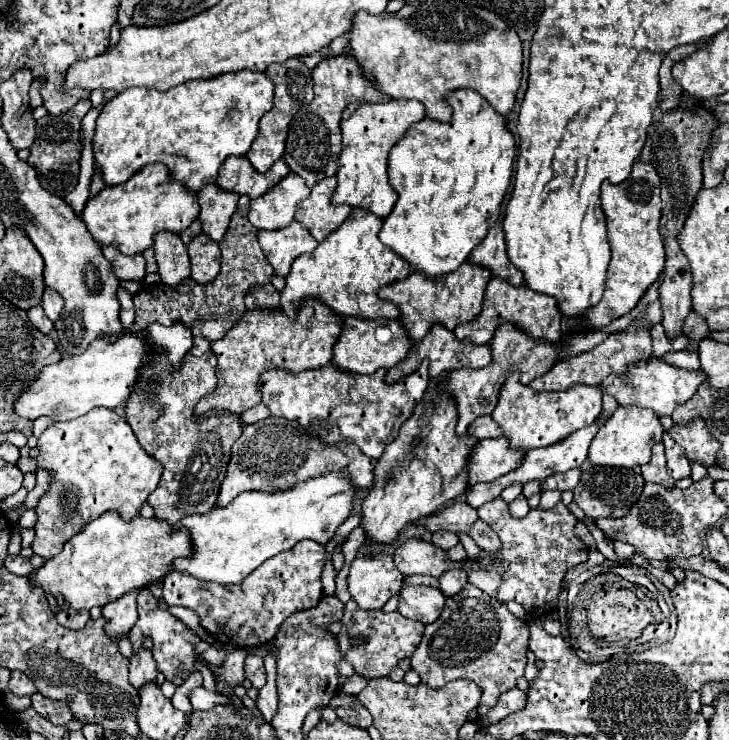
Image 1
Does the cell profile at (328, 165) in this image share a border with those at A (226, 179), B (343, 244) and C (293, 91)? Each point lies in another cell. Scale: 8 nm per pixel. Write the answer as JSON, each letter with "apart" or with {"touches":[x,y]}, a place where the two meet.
{"A":{"touches":[286,163]},"B":"apart","C":{"touches":[298,110]}}

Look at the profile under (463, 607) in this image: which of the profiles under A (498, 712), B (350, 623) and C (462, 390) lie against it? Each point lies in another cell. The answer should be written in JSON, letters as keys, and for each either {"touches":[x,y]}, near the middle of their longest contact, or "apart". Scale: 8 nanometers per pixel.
{"A":{"touches":[497,701]},"B":{"touches":[420,641]},"C":"apart"}

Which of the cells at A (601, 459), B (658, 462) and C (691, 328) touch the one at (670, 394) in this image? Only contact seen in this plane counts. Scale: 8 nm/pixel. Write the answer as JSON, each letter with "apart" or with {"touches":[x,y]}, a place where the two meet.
{"A":{"touches":[641,407]},"B":"apart","C":"apart"}

